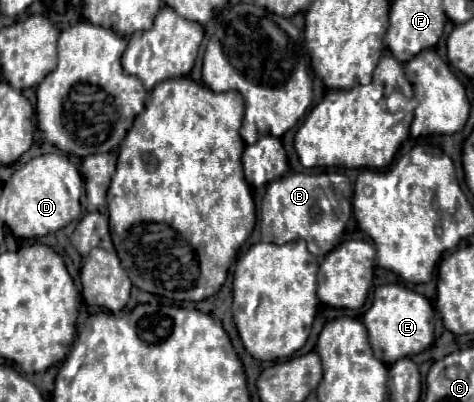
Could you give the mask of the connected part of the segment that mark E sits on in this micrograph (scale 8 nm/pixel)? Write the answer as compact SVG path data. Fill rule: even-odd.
M381 285L373 293L373 305L363 315L363 325L369 333L373 353L383 363L391 365L397 359L413 357L433 343L433 305L423 295L403 285Z

